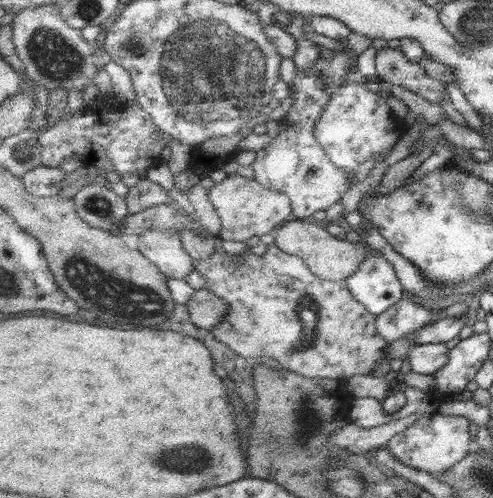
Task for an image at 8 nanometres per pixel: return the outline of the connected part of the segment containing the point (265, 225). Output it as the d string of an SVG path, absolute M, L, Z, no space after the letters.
M226 175L220 183L215 183L207 191L209 201L220 217L221 231L219 234L224 240L245 242L253 236L274 234L274 231L287 222L285 220L289 220L289 216L293 214L291 199L284 192L265 188L254 177Z

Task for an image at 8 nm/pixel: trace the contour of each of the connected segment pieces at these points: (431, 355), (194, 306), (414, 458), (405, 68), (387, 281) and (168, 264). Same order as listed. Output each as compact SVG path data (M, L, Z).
M444 343L410 347L408 360L411 370L419 374L434 375L442 366L447 364L450 350Z
M209 289L198 290L186 306L190 321L209 330L219 326L230 311L229 303Z
M425 413L410 427L391 437L385 444L385 449L400 463L409 468L427 471L432 477L439 479L439 475L449 472L473 450L474 441L469 434L469 423L465 416Z
M387 47L379 50L376 64L379 77L387 84L408 88L434 103L443 100L445 84L427 75L419 63L411 63L399 49Z
M373 248L371 250L372 253L366 256L366 260L362 262L358 271L346 278L345 282L354 297L359 299L359 302L362 302L368 311L379 316L403 298L404 287L399 281L394 266L379 251L373 250Z
M147 229L138 235L138 249L170 278L184 279L194 270L194 258L185 250L182 236L175 229Z

